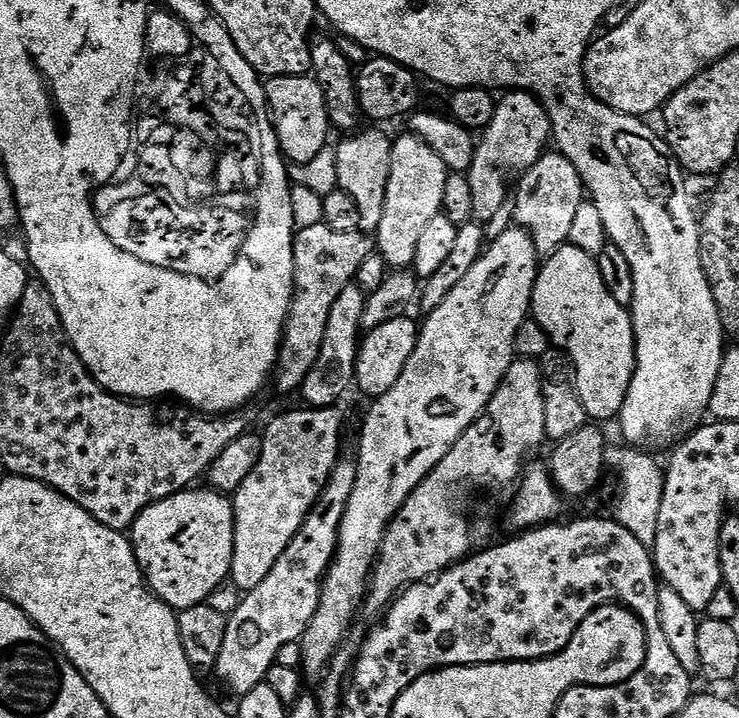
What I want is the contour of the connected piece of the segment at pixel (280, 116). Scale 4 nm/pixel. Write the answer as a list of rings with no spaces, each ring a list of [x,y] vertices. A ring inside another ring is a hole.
[[[269,76],[264,86],[264,96],[268,99],[268,111],[273,128],[278,134],[280,150],[285,160],[296,164],[308,164],[324,152],[328,144],[328,111],[322,86],[316,77],[307,76]]]

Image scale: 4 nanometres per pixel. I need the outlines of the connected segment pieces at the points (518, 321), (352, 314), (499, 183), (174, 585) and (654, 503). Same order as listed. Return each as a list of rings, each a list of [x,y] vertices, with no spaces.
[[[513,226],[506,230],[500,238],[491,241],[485,247],[483,254],[478,258],[478,262],[474,262],[474,266],[470,266],[470,274],[466,274],[466,278],[462,278],[462,282],[458,282],[458,286],[454,286],[454,290],[450,290],[450,295],[447,296],[446,302],[442,302],[442,306],[438,306],[434,311],[427,313],[426,319],[428,321],[422,324],[420,328],[420,337],[414,346],[414,354],[410,354],[410,362],[406,362],[406,370],[402,370],[402,378],[398,378],[398,382],[394,382],[394,386],[390,390],[386,390],[386,394],[375,397],[371,401],[372,409],[369,410],[368,417],[365,418],[364,425],[360,428],[360,454],[356,454],[354,458],[358,478],[354,478],[354,491],[350,493],[350,502],[346,502],[346,514],[342,514],[342,526],[338,534],[336,553],[328,572],[324,575],[324,584],[320,587],[318,610],[314,610],[314,618],[310,618],[310,626],[306,626],[306,634],[299,641],[302,646],[300,663],[305,677],[317,676],[317,678],[320,678],[327,673],[332,659],[336,656],[336,651],[345,643],[344,635],[352,628],[352,619],[355,618],[356,612],[358,616],[361,611],[362,601],[368,594],[372,570],[376,566],[376,559],[380,557],[380,547],[386,538],[393,518],[402,510],[406,498],[410,498],[410,494],[414,494],[416,487],[434,471],[438,466],[438,462],[442,462],[442,458],[446,458],[446,454],[450,454],[450,450],[456,445],[458,438],[462,438],[462,434],[466,429],[484,413],[490,398],[498,390],[506,370],[510,370],[513,360],[517,359],[516,335],[518,334],[518,326],[522,326],[522,322],[529,319],[532,306],[532,291],[536,285],[536,273],[540,271],[542,263],[542,257],[536,251],[532,238],[532,235],[524,228]]]
[[[355,282],[348,284],[346,286],[346,290],[342,290],[342,294],[338,294],[338,298],[334,301],[334,307],[332,307],[330,310],[330,322],[326,326],[326,339],[324,339],[322,342],[322,351],[318,353],[318,362],[314,362],[314,370],[310,370],[310,374],[306,378],[306,382],[304,383],[302,389],[302,395],[304,395],[303,403],[307,405],[307,407],[335,408],[337,407],[337,405],[341,403],[339,400],[342,399],[343,396],[346,395],[348,391],[350,390],[353,391],[354,385],[356,383],[356,359],[358,358],[358,354],[360,353],[360,342],[362,339],[361,322],[362,322],[365,301],[366,301],[366,294],[364,293],[364,291],[360,289],[360,285]]]
[[[508,90],[497,99],[494,118],[490,118],[490,126],[486,126],[479,137],[472,165],[466,173],[470,182],[472,215],[477,221],[487,222],[494,217],[510,194],[508,179],[512,172],[520,174],[534,166],[552,139],[552,123],[537,96],[531,92]]]
[[[200,487],[175,492],[170,498],[154,502],[146,510],[142,510],[142,514],[138,514],[130,529],[132,549],[136,552],[136,561],[144,572],[148,587],[159,600],[177,610],[205,603],[210,594],[214,594],[214,590],[218,590],[218,586],[229,579],[232,571],[236,529],[232,500],[225,493]]]
[[[625,444],[609,445],[607,450],[607,465],[616,466],[620,480],[620,494],[616,502],[614,518],[624,529],[637,538],[638,542],[649,548],[655,547],[658,532],[658,517],[662,508],[662,494],[665,490],[666,475],[663,465],[658,464],[657,457]]]

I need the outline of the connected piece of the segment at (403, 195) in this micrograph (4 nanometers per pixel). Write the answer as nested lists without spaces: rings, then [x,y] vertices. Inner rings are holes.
[[[405,134],[392,140],[390,182],[386,186],[386,202],[382,222],[376,227],[374,244],[389,269],[411,269],[414,254],[418,254],[418,242],[422,238],[430,218],[441,215],[443,194],[449,170],[417,136]]]

